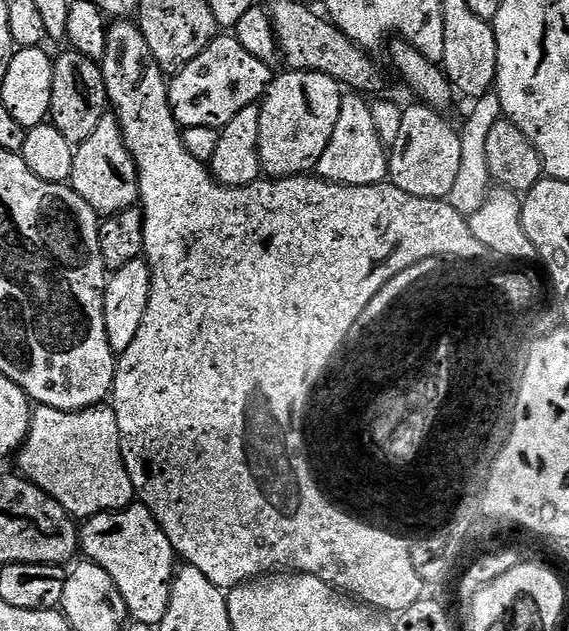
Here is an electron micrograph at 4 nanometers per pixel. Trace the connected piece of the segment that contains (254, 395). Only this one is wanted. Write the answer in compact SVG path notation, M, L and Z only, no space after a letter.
M121 17L110 22L108 29L107 49L99 64L108 102L116 114L117 122L121 124L125 144L137 162L139 207L145 217L143 255L151 273L149 300L139 333L135 333L135 341L131 341L131 345L120 352L111 392L111 406L119 421L121 456L125 459L125 468L129 470L136 498L152 510L157 524L167 533L174 552L180 558L182 555L188 566L199 569L199 573L203 573L203 577L207 577L207 581L216 587L232 589L240 583L284 569L289 573L319 577L324 583L330 583L338 591L348 593L382 613L407 610L426 594L427 583L422 578L418 560L410 561L405 543L362 527L360 523L342 515L341 511L334 510L329 503L325 503L325 499L321 499L321 495L317 495L317 487L313 487L313 479L309 479L309 471L305 471L302 458L307 447L307 425L301 421L301 411L310 383L317 378L322 364L333 355L345 332L351 331L355 321L359 321L363 309L371 305L373 298L394 277L439 254L456 252L457 255L473 255L481 251L478 242L474 242L468 218L459 214L446 200L424 199L405 193L391 181L348 187L346 183L331 183L316 174L306 173L285 178L262 177L256 183L242 187L218 183L213 178L212 170L202 160L196 159L185 144L183 128L173 116L173 107L169 104L170 80L166 68L161 67L155 53L151 53L151 45L147 45L140 26L132 18Z

